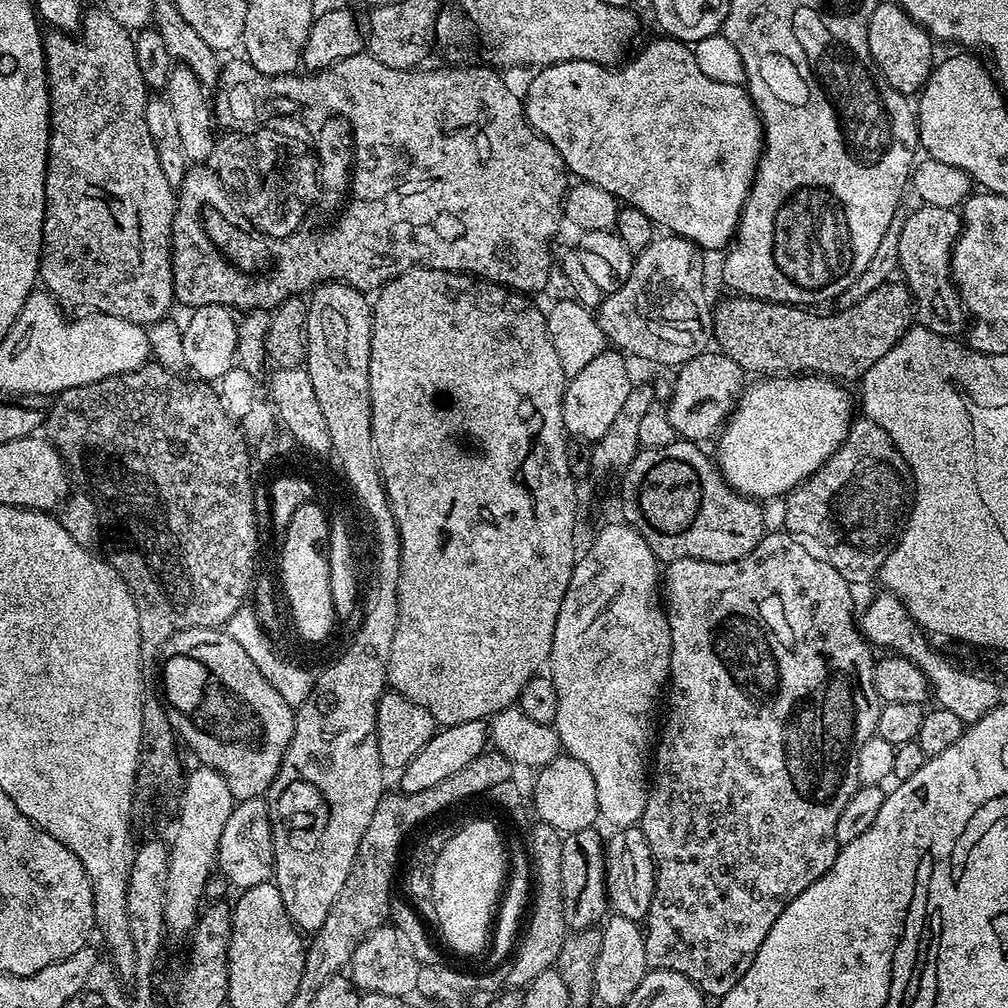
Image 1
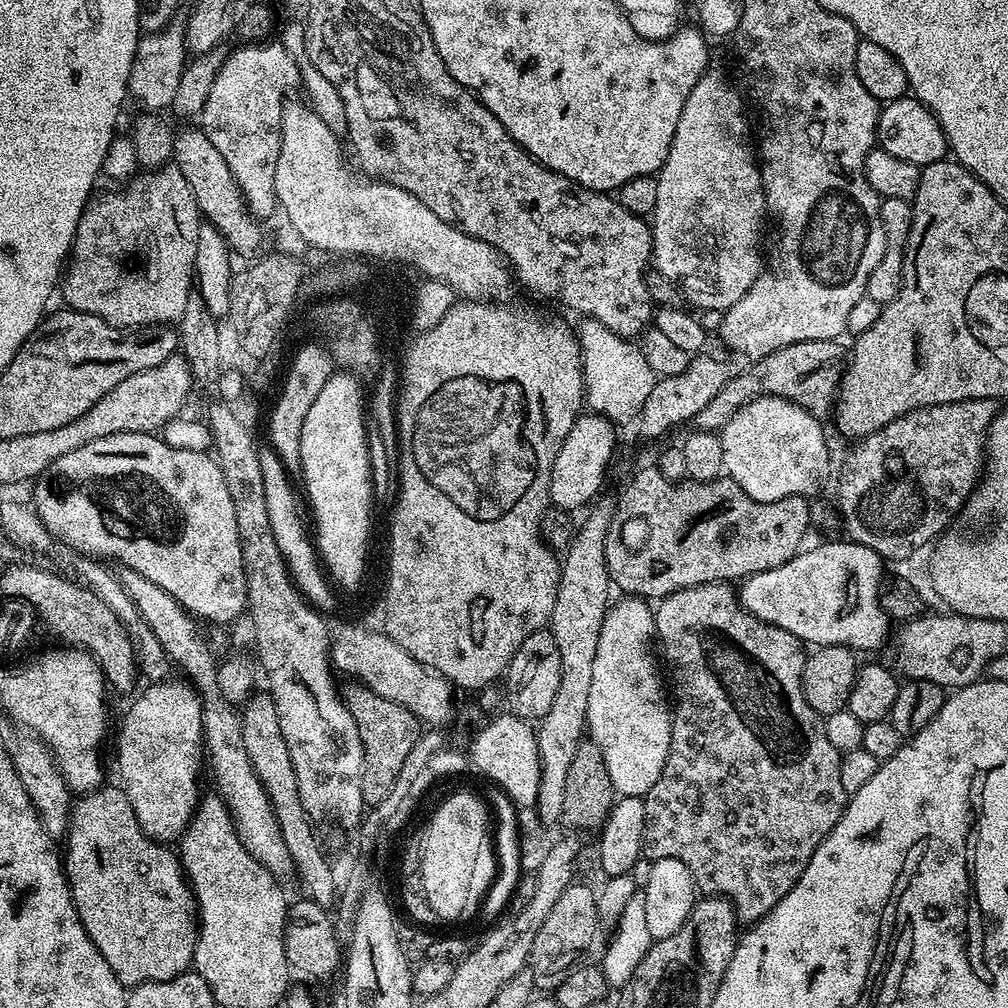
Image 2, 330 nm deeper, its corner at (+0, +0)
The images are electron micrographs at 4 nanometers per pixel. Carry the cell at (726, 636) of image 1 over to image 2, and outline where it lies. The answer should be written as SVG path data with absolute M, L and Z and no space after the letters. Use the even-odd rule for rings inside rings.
M728 582L699 584L693 588L678 590L663 597L657 604L660 605L655 605L654 608L656 634L659 647L660 644L664 647L664 660L668 663L669 674L672 675L670 696L674 703L670 708L672 733L670 750L666 754L666 766L662 766L658 782L654 782L654 786L650 786L650 790L642 798L646 810L643 855L651 861L674 858L684 862L687 869L693 872L694 882L701 893L723 896L735 908L737 921L741 925L751 926L761 920L767 912L774 910L774 906L778 906L778 902L782 902L786 894L790 894L798 878L802 878L810 858L814 858L814 850L818 850L826 834L830 834L838 818L842 818L850 799L849 792L842 790L842 781L838 775L842 754L834 750L834 746L830 746L830 738L826 738L824 733L822 717L810 706L810 702L806 702L806 694L802 694L800 672L804 668L806 648L797 636L751 616L740 605L737 589Z

